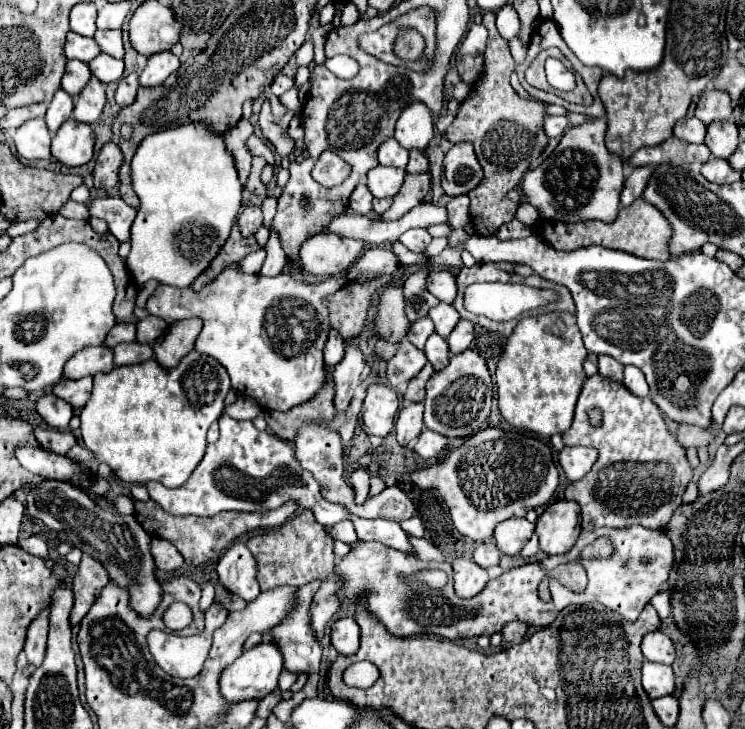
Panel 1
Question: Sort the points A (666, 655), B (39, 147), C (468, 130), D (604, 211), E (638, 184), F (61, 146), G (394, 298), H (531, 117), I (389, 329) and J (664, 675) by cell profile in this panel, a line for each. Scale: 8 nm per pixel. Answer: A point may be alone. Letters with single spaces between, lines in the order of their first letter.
A
B
C H
D
E
F
G I
J

